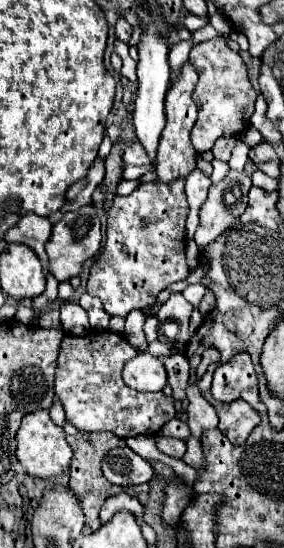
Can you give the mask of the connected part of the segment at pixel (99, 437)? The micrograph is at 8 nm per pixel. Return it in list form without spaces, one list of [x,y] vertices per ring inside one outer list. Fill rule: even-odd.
[[[94,432],[92,434],[92,440],[80,440],[76,436],[68,436],[68,444],[72,446],[72,452],[74,452],[74,458],[72,458],[72,464],[70,464],[70,490],[74,492],[74,496],[78,496],[80,504],[82,504],[82,512],[86,516],[86,522],[92,530],[98,530],[102,526],[100,518],[98,518],[98,512],[104,504],[106,498],[114,496],[114,494],[120,494],[120,492],[126,492],[126,494],[132,494],[132,496],[138,496],[140,492],[148,492],[150,488],[148,486],[116,486],[116,484],[110,484],[104,474],[102,474],[102,460],[106,456],[106,452],[110,452],[112,448],[118,448],[118,446],[126,446],[126,442],[110,432]]]

